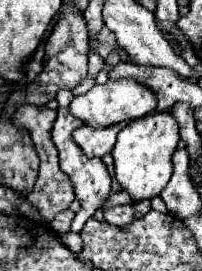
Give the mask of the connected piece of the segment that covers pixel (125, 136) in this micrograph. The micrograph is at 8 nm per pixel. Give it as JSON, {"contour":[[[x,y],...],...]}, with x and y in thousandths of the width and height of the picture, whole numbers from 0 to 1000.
{"contour":[[[743,417],[673,446],[644,446],[594,491],[554,550],[564,579],[564,646],[604,697],[644,712],[663,749],[703,734],[752,734],[792,720],[822,675],[851,653],[851,572],[881,542],[881,454],[851,417]]]}

